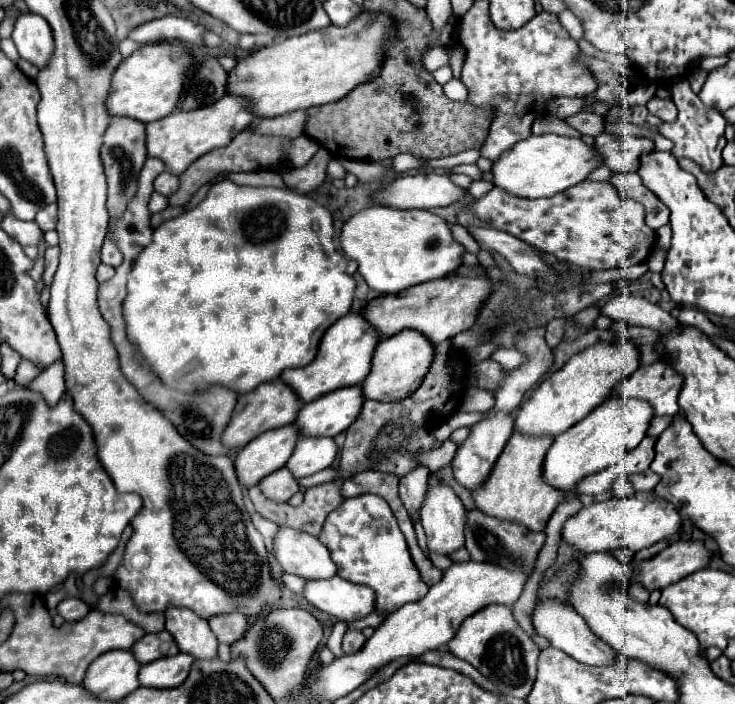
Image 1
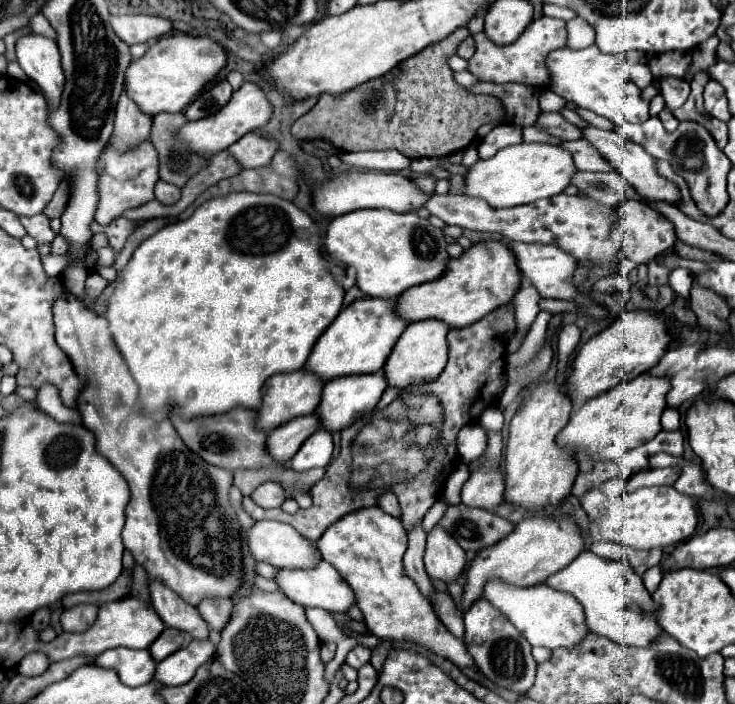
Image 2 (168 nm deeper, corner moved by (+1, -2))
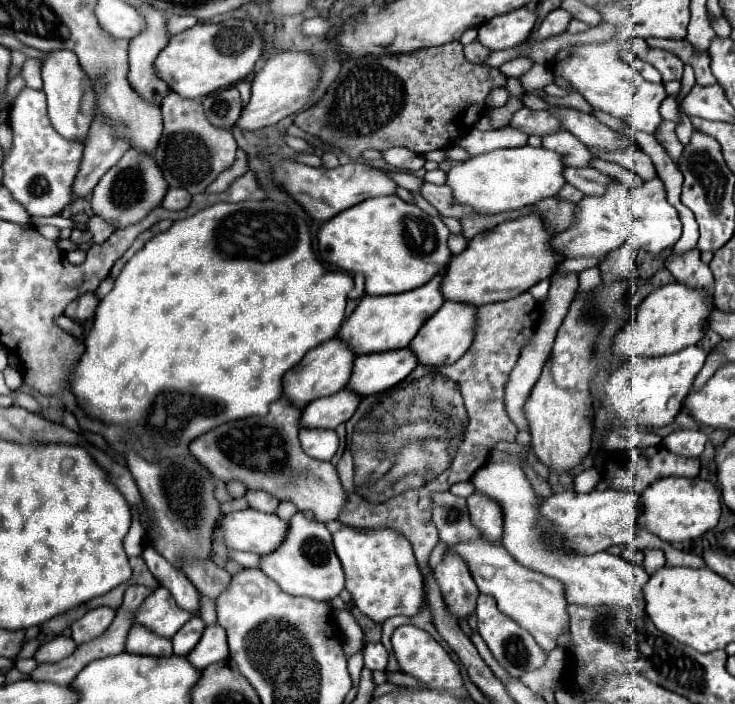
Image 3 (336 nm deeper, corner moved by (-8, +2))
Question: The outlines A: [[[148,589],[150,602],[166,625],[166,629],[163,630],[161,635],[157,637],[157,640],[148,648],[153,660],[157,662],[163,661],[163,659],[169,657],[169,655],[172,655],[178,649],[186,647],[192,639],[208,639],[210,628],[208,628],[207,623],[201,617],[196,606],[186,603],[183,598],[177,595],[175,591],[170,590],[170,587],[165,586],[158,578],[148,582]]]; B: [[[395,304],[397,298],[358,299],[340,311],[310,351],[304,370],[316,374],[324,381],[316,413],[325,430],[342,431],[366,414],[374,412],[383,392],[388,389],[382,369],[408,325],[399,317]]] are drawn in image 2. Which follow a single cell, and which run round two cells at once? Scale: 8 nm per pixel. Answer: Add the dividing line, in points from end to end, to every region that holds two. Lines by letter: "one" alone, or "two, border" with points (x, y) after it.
A: two, border (166, 628), (171, 627), (184, 630), (193, 638)
B: two, border (381, 370), (375, 373), (335, 377), (330, 381), (324, 382)

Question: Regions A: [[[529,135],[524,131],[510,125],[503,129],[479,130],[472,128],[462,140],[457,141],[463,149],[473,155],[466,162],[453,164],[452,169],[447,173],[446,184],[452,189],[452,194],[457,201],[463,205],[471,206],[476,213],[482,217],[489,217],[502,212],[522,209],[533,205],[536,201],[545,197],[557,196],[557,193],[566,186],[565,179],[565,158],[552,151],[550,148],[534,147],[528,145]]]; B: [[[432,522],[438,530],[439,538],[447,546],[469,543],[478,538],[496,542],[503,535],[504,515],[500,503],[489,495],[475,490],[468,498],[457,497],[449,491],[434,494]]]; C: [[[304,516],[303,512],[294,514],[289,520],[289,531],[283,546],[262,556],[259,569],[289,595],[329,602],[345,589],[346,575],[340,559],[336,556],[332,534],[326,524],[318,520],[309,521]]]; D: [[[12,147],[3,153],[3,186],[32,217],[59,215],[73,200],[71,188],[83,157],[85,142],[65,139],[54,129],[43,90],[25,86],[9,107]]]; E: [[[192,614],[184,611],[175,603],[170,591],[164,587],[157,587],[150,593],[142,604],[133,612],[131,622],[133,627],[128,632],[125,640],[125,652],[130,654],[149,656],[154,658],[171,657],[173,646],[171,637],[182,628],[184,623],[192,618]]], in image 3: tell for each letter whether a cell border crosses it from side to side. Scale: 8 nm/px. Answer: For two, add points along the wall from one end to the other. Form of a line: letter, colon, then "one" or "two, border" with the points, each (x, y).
A: two, border (527, 144), (496, 148), (473, 156)
B: two, border (467, 498), (466, 507), (468, 515), (479, 530), (481, 537)
C: one
D: one
E: two, border (133, 625), (140, 624), (155, 634), (170, 639)

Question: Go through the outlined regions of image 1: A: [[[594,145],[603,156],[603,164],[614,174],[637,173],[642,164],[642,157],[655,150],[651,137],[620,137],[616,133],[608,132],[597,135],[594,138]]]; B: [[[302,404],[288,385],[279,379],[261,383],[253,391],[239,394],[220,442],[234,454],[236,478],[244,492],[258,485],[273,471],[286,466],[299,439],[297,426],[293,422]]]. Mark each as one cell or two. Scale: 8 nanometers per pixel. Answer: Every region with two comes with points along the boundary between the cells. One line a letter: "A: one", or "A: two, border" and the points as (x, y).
A: one
B: two, border (292, 424), (285, 424), (265, 430), (233, 453)

